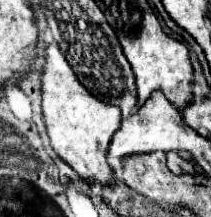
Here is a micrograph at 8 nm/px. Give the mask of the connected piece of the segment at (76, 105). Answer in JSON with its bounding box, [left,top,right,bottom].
[42,44,120,186]

